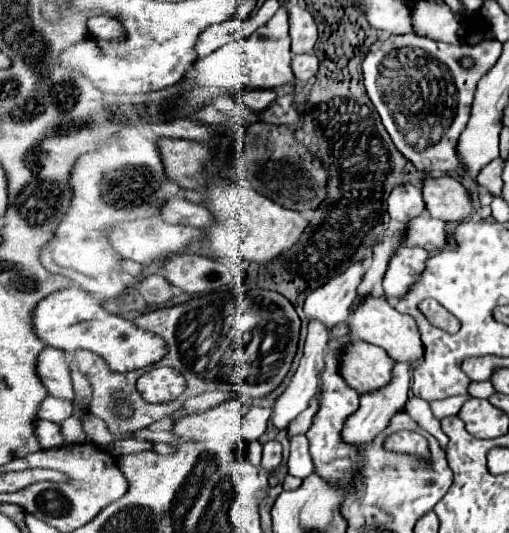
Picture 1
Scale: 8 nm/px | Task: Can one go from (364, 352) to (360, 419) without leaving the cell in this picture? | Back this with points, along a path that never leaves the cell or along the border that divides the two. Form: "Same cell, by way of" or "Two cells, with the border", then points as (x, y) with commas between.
Two cells, with the border (359, 396), (365, 396), (365, 394), (378, 392), (380, 389), (386, 388), (386, 385), (389, 385), (393, 381), (393, 368), (395, 362)

